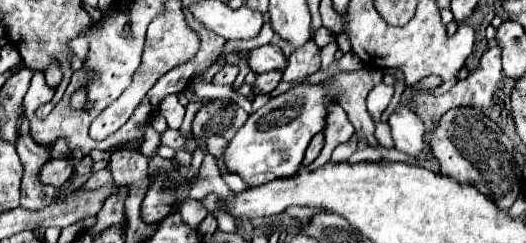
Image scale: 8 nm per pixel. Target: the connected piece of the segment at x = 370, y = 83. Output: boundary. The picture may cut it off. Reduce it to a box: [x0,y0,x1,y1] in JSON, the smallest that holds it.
[326,66,384,146]

